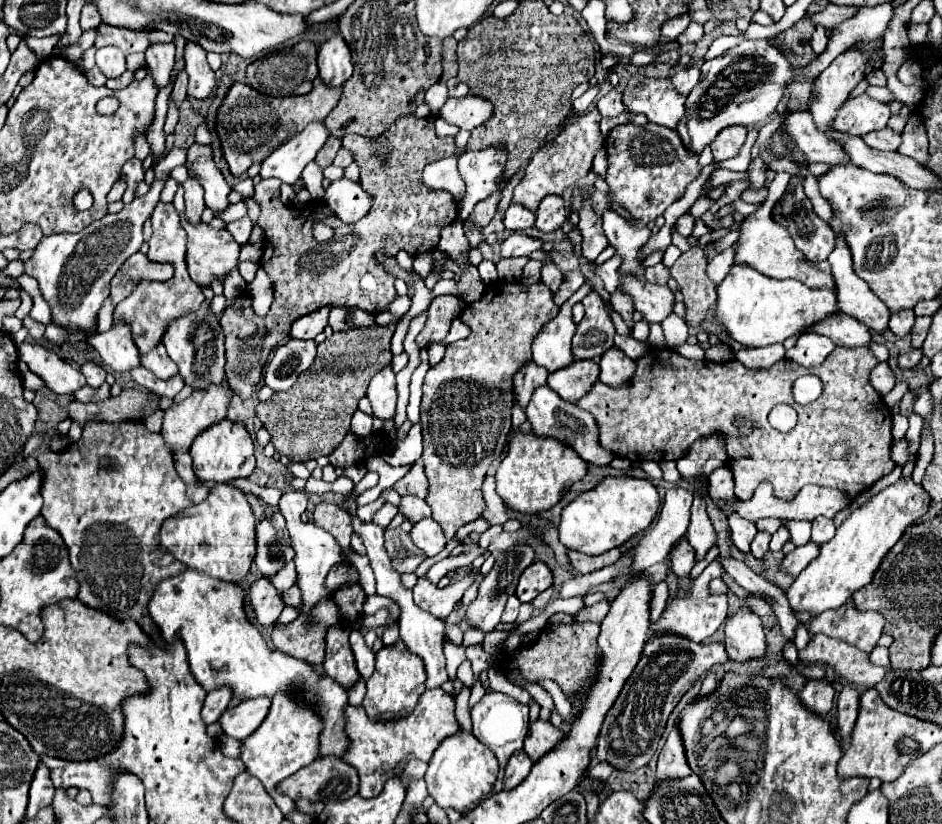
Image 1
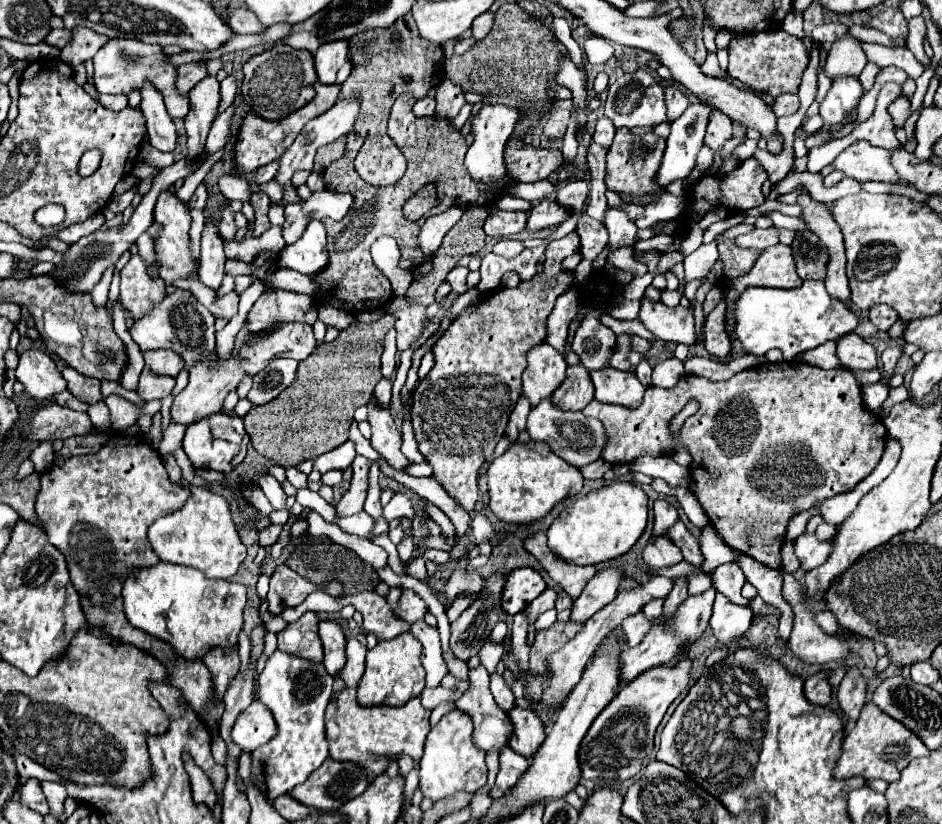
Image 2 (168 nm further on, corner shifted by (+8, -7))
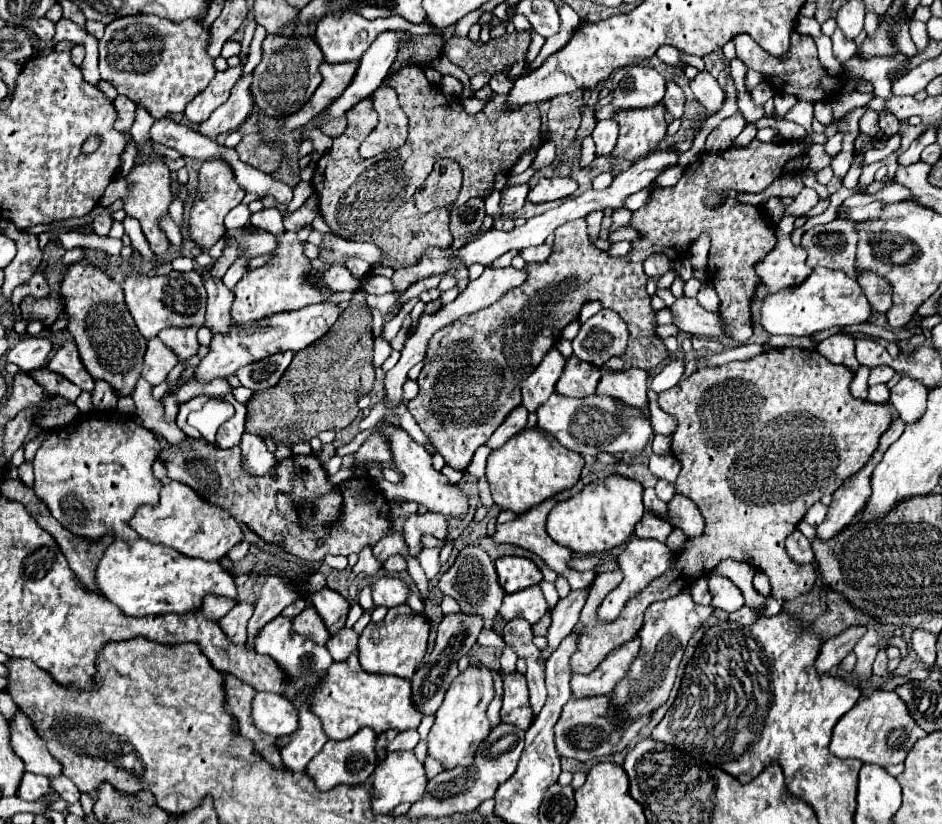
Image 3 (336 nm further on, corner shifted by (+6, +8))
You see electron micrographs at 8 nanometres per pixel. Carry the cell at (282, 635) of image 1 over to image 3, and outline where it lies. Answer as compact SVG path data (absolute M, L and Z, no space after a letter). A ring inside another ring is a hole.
M306 607L300 615L296 615L292 619L292 629L298 635L304 635L304 637L316 641L318 645L326 645L326 641L330 639L330 633L328 633L322 617L312 607Z

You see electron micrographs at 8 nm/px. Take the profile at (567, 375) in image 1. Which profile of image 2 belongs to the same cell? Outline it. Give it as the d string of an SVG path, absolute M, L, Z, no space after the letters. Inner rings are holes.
M568 366L568 376L562 382L562 388L554 392L552 404L562 410L584 410L594 400L594 384L590 372L578 366Z

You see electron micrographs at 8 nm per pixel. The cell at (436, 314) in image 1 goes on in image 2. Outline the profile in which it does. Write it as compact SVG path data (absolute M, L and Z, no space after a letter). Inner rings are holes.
M392 296L384 306L386 312L392 312L396 318L396 332L398 332L398 350L410 348L414 338L420 334L422 326L428 322L424 318L426 308L420 304L408 304L398 296Z

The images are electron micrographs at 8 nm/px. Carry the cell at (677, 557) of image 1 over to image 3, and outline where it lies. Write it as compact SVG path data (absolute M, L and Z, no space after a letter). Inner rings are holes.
M646 511L644 517L636 523L636 531L634 533L640 539L656 539L656 541L664 543L672 531L674 531L674 527L668 521L664 521L658 515Z

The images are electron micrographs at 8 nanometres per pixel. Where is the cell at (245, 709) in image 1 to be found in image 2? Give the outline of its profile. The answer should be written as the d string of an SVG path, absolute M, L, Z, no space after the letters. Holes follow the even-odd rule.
M252 702L242 716L238 716L232 732L232 740L244 750L254 752L258 746L272 740L278 732L272 712L262 702Z

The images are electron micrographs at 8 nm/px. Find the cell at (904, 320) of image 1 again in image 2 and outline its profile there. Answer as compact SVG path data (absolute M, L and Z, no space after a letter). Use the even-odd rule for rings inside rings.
M872 304L872 306L870 306L870 322L872 322L878 330L886 332L896 320L898 320L898 314L894 312L892 306L886 306L886 304Z

